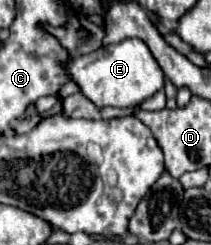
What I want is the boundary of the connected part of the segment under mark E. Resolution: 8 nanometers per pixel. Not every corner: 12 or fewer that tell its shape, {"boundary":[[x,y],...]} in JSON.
{"boundary":[[142,39],[70,61],[96,107],[138,107],[164,87]]}

